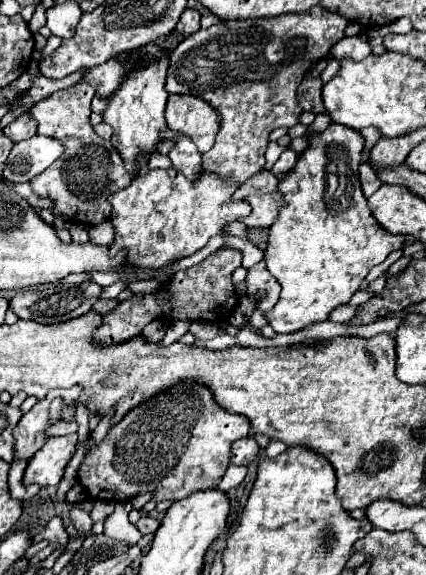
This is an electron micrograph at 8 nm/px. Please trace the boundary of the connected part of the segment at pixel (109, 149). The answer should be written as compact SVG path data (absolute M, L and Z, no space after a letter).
M80 81L68 89L56 91L50 97L36 103L30 115L38 121L38 133L48 137L58 137L66 145L66 153L46 169L34 177L32 189L38 195L46 195L54 199L54 215L62 215L72 223L82 223L86 227L98 225L110 217L112 205L108 203L108 195L130 185L134 175L124 167L124 161L116 147L110 141L100 139L90 125L90 101L96 95L96 89L86 81Z

